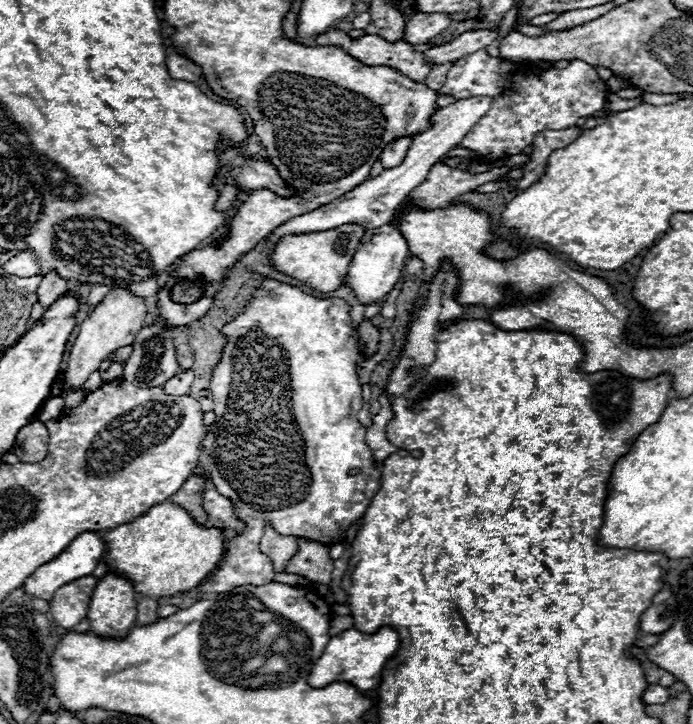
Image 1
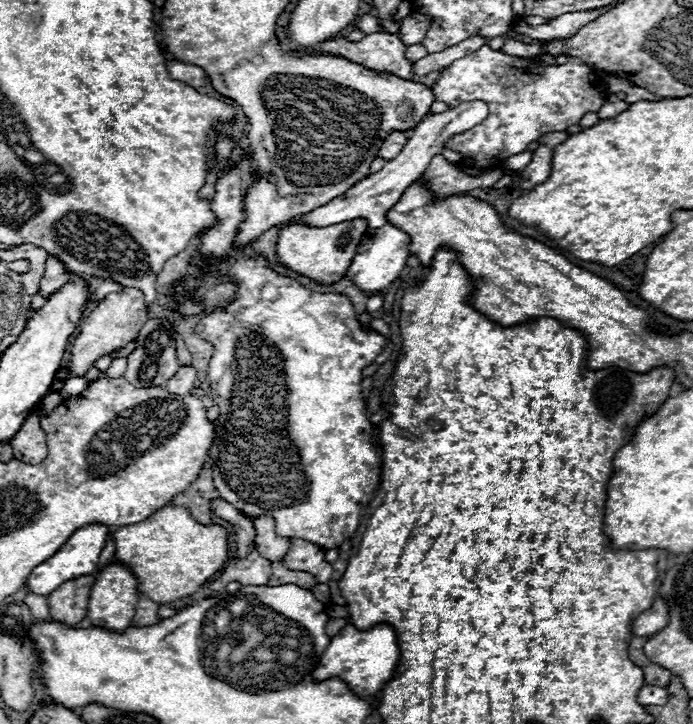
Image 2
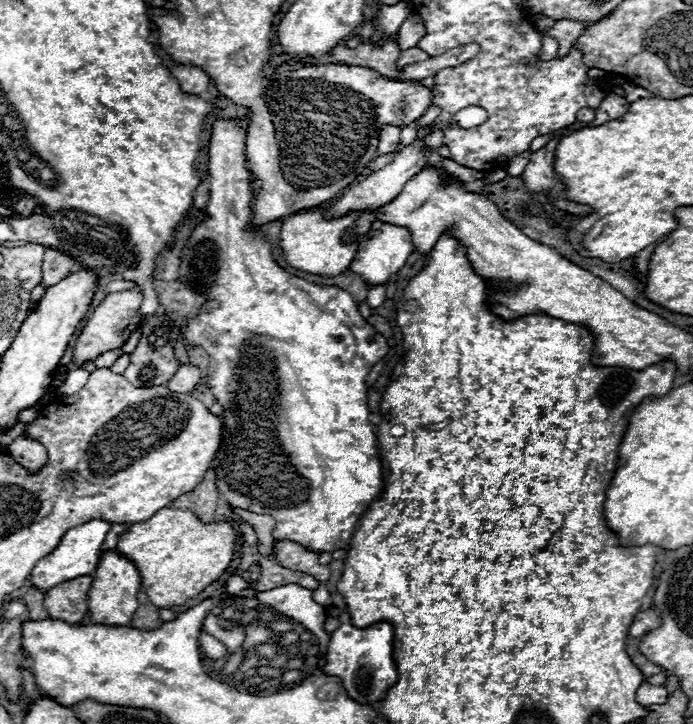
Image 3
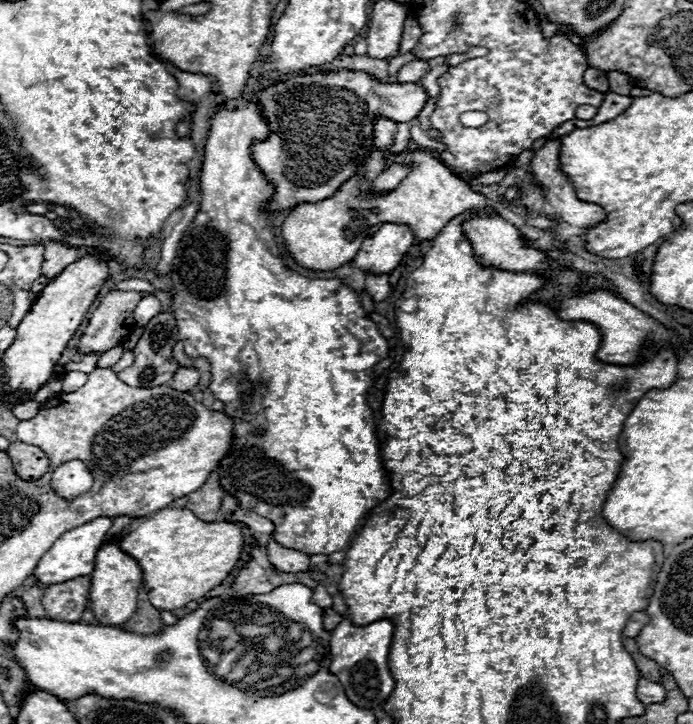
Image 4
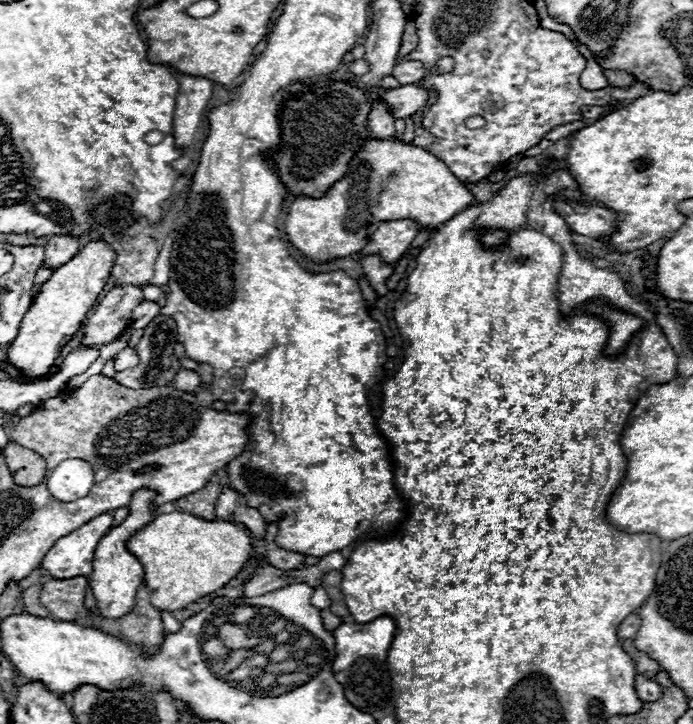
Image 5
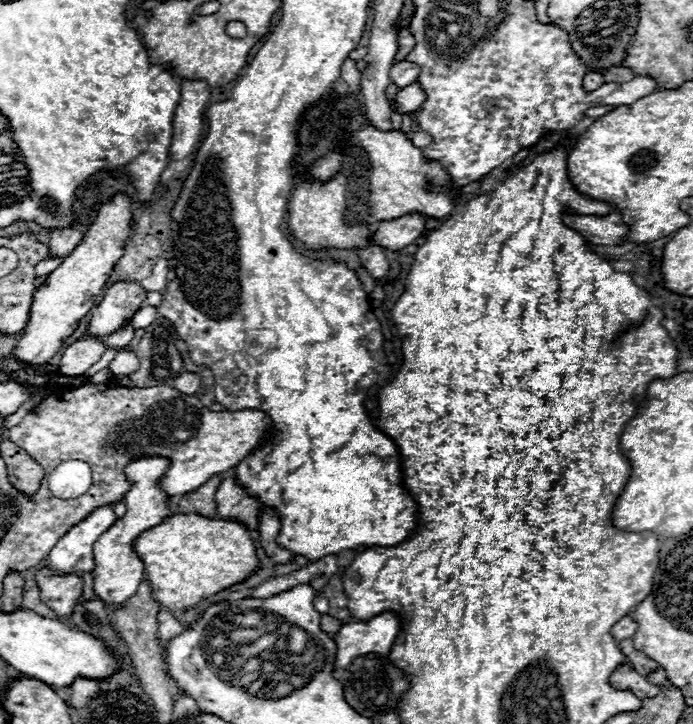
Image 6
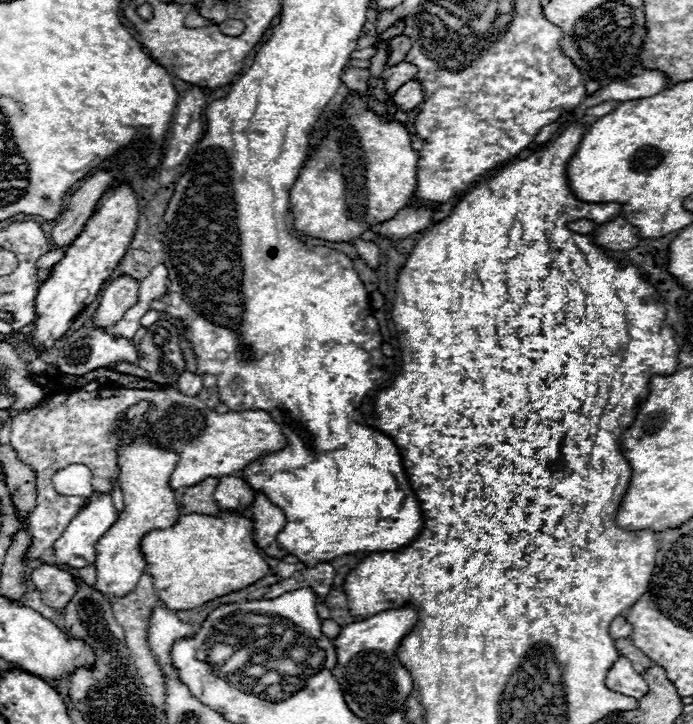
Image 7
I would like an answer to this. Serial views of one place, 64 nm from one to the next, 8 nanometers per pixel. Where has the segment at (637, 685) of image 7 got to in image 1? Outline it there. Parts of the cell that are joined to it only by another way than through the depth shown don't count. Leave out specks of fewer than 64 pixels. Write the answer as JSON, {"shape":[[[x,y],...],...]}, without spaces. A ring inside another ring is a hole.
{"shape":[[[648,684],[642,694],[644,704],[664,704],[664,702],[668,702],[668,698],[670,698],[668,688],[658,686],[658,684]]]}

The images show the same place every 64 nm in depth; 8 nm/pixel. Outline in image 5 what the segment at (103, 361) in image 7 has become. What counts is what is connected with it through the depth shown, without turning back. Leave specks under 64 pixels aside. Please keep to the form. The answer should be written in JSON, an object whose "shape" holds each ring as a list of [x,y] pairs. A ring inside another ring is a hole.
{"shape":[[[80,344],[76,350],[72,350],[66,360],[60,364],[60,370],[58,374],[62,374],[64,378],[72,378],[80,372],[86,372],[88,366],[100,356],[100,348],[96,346],[84,346]]]}

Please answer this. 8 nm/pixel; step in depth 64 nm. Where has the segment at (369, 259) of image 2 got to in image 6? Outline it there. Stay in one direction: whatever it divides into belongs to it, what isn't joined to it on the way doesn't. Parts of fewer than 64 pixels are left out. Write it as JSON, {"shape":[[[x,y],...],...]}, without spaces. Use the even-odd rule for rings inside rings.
{"shape":[[[404,214],[396,220],[380,222],[378,230],[372,234],[372,242],[376,246],[384,246],[390,250],[400,250],[412,244],[418,236],[426,232],[426,218],[420,214]]]}

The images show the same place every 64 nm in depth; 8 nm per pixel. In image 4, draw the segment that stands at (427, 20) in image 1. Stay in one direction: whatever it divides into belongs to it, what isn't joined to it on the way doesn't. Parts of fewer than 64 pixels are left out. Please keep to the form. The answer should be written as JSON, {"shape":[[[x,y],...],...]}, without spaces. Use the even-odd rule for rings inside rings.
{"shape":[[[408,18],[408,20],[404,22],[404,32],[402,32],[402,42],[400,42],[400,50],[398,50],[398,52],[400,52],[400,54],[412,52],[414,46],[418,44],[420,36],[422,36],[422,30],[420,30],[418,22],[416,22],[414,18]]]}

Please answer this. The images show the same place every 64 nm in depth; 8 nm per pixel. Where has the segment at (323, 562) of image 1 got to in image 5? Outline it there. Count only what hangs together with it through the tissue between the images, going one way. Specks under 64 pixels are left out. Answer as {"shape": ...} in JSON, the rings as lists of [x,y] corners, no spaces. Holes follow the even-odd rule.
{"shape":[[[268,522],[268,528],[266,528],[266,536],[264,536],[264,546],[266,546],[266,560],[280,568],[280,570],[294,570],[302,564],[302,554],[298,552],[288,552],[284,548],[280,548],[276,544],[276,534],[278,534],[278,526],[274,522]]]}

